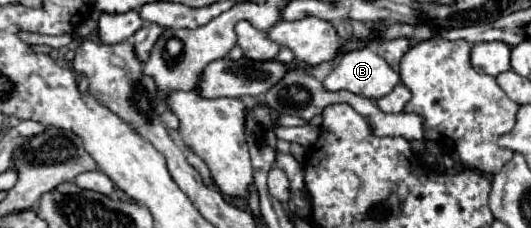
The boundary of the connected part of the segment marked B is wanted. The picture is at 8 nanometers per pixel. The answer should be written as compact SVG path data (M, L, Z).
M370 46L352 50L340 56L336 68L322 82L326 90L348 90L372 100L380 100L392 92L400 82L398 72L394 72L384 58L380 58Z

